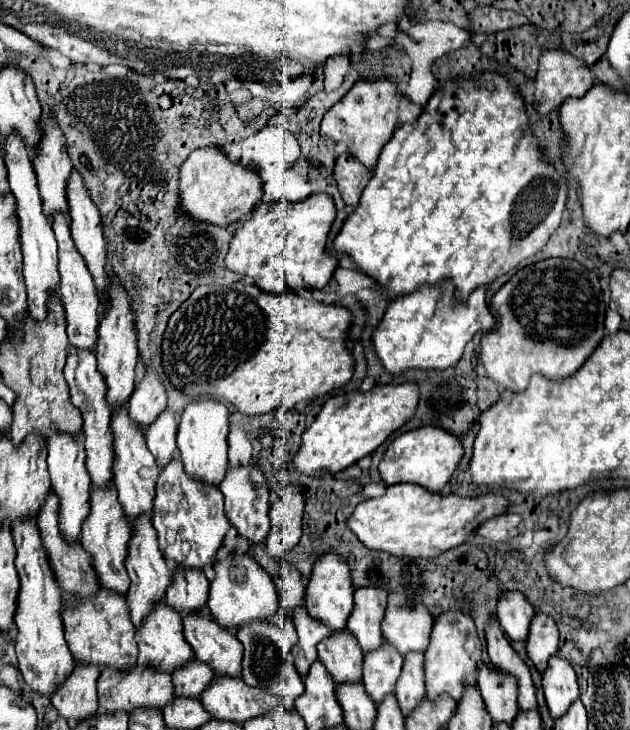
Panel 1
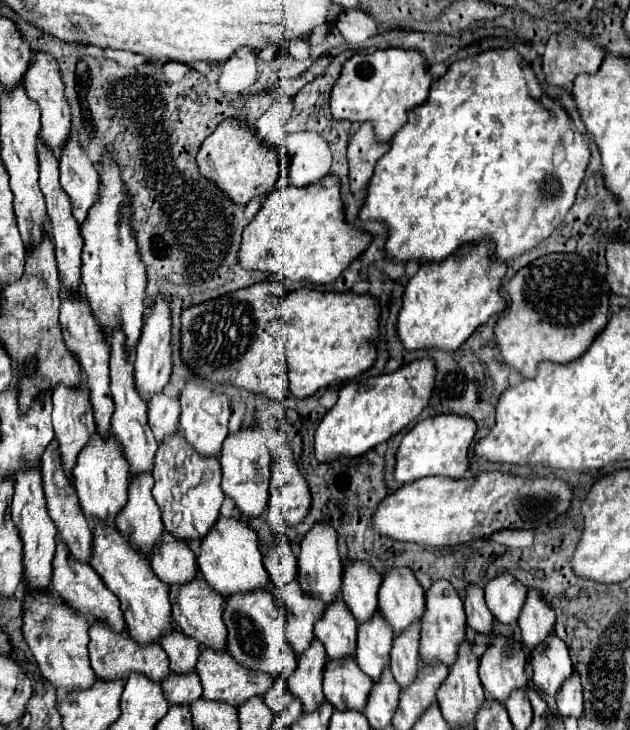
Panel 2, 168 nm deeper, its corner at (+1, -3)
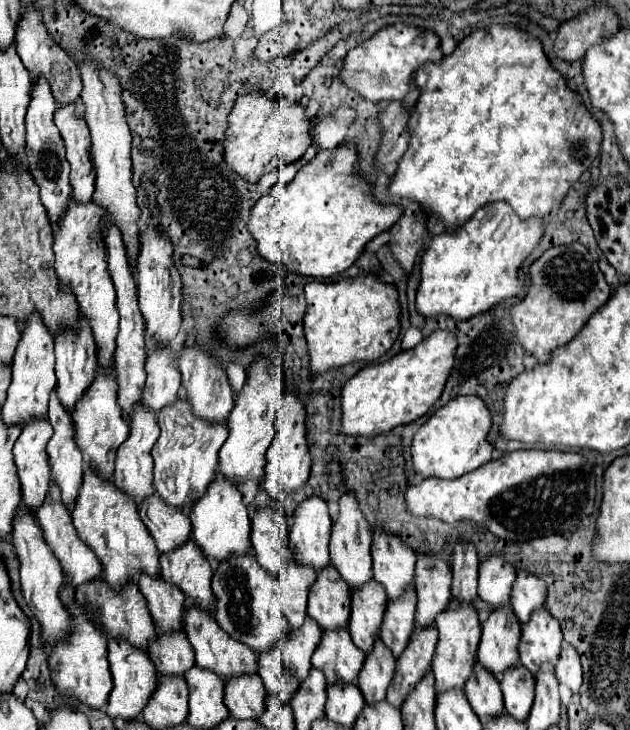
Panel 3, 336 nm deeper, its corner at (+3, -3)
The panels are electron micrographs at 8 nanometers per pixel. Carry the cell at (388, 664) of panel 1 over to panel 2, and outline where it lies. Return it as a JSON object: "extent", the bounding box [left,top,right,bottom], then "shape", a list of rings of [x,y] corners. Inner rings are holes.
{"extent":[356,615,394,681],"shape":[[[374,615],[368,623],[358,629],[358,649],[356,663],[360,669],[374,681],[380,681],[382,671],[390,665],[390,649],[392,649],[394,633],[388,623],[378,615]]]}

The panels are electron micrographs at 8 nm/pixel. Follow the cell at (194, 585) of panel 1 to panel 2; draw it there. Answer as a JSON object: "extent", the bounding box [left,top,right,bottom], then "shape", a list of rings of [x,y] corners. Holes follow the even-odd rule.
{"extent":[150,541,198,585],"shape":[[[162,541],[150,559],[154,573],[166,585],[186,585],[198,577],[196,557],[186,541]]]}

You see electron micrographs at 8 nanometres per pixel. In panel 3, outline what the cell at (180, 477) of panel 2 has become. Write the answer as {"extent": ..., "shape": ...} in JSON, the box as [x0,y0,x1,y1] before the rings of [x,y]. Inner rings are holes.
{"extent":[152,397,228,509],"shape":[[[178,397],[176,403],[162,407],[156,417],[160,425],[160,437],[158,443],[154,443],[152,451],[154,489],[166,503],[184,509],[186,505],[192,505],[194,499],[200,499],[208,489],[210,481],[216,477],[218,451],[228,437],[228,427],[214,427],[214,423],[194,419],[186,397]]]}

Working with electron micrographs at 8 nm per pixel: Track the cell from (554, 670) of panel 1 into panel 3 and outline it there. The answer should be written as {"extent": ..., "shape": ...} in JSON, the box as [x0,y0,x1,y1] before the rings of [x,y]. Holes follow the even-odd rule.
{"extent":[518,607,562,675],"shape":[[[540,607],[530,615],[530,621],[522,625],[522,639],[518,643],[520,663],[536,675],[540,663],[556,663],[562,645],[560,623],[548,613],[546,607]]]}

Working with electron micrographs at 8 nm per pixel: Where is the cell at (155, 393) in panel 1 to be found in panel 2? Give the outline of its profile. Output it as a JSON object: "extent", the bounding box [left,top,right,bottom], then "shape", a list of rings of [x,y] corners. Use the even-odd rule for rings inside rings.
{"extent":[134,297,170,401],"shape":[[[158,297],[156,305],[152,307],[144,327],[142,327],[142,337],[136,347],[134,355],[134,381],[136,381],[136,391],[144,401],[148,401],[152,395],[158,395],[164,391],[164,387],[170,381],[170,309],[168,305]]]}

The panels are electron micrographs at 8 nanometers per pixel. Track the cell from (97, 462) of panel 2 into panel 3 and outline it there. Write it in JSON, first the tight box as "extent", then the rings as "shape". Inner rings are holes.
{"extent":[74,365,130,479],"shape":[[[110,365],[110,375],[106,375],[106,371],[98,367],[98,379],[94,379],[90,391],[86,391],[86,395],[78,401],[78,407],[74,407],[78,447],[84,453],[86,461],[90,461],[92,469],[104,479],[112,477],[116,449],[126,441],[126,435],[130,431],[126,419],[122,419],[122,409],[118,407],[116,391],[118,391],[118,381],[114,379],[114,365]]]}

